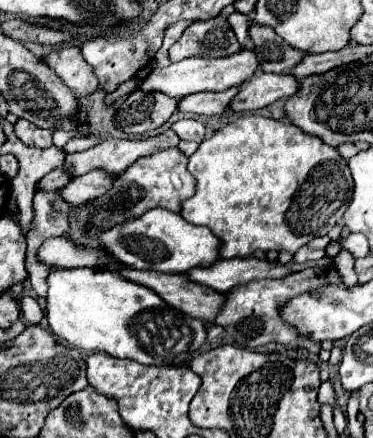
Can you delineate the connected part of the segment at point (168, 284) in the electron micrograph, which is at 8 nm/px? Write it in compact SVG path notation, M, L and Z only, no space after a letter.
M132 267L120 269L120 275L132 283L144 285L158 293L170 307L196 317L204 319L208 323L214 321L218 315L218 309L222 307L224 295L208 289L206 285L194 283L188 279L188 275L180 273L152 273L152 271L138 271Z

